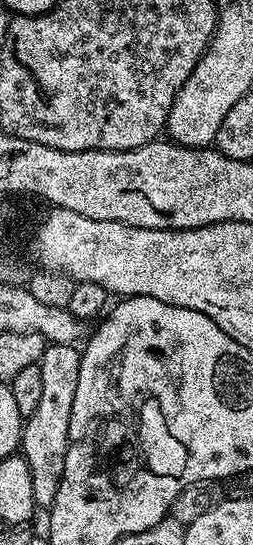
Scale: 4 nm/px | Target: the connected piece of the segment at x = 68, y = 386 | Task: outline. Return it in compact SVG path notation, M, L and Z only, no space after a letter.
M47 345L42 360L38 363L42 377L40 405L30 418L23 421L20 451L22 457L28 460L28 468L32 468L32 496L34 505L38 508L49 508L52 505L64 476L64 456L70 447L72 404L76 401L76 380L80 376L81 359L77 345Z

